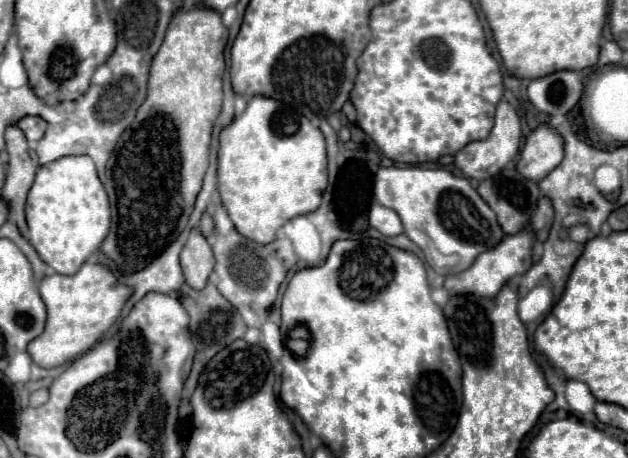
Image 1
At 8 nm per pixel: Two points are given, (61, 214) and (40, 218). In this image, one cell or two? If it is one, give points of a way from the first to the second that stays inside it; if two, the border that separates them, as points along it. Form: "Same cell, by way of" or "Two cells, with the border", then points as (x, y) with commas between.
Same cell, by way of (51, 206), (47, 218)

